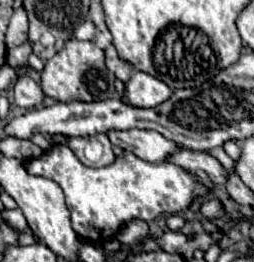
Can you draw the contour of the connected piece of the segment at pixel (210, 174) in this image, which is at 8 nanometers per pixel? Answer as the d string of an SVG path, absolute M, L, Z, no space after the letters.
M176 149L168 155L168 163L174 163L194 175L200 181L212 181L212 183L224 183L226 169L208 153L196 153L190 149Z

